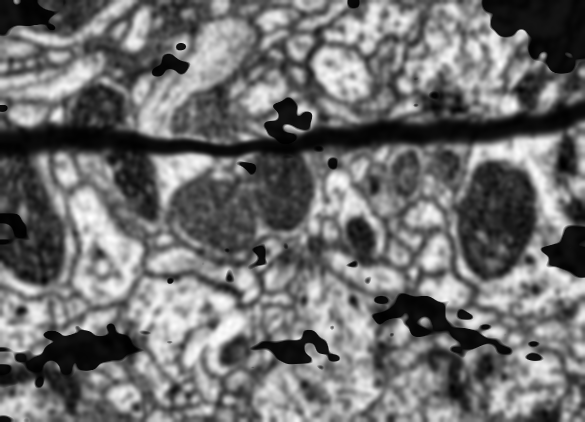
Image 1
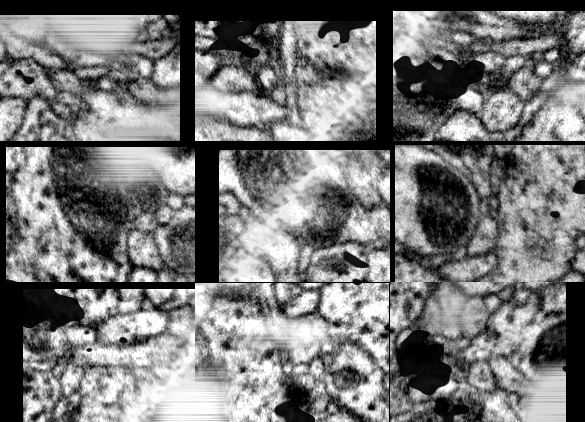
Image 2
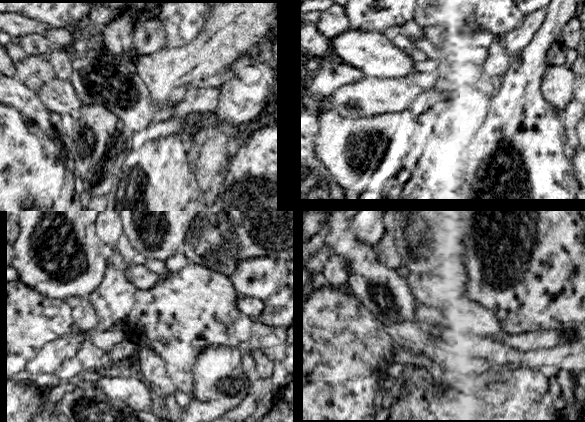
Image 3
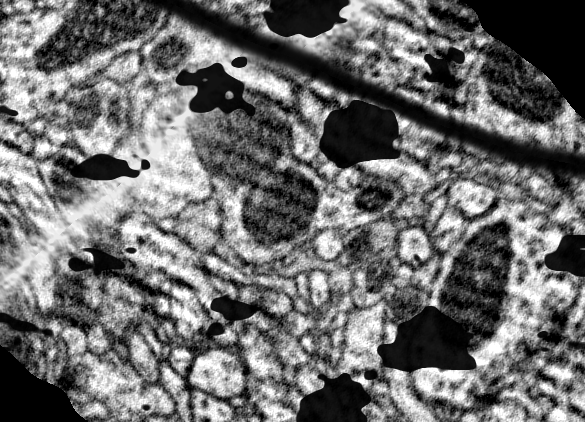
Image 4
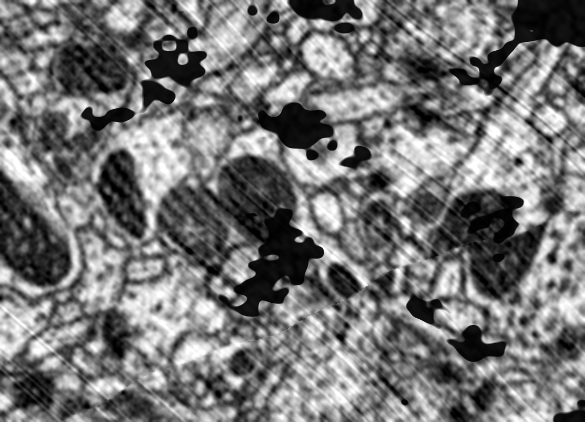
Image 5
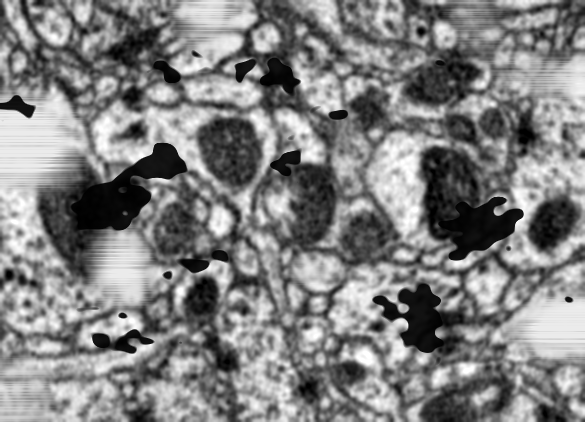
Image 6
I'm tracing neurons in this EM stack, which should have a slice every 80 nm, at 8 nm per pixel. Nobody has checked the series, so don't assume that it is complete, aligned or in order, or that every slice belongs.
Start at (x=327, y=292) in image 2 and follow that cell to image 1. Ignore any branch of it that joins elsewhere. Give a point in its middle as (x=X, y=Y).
(x=164, y=314)

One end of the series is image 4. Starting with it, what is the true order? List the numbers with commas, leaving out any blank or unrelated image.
4, 1, 5, 3, 6, 2

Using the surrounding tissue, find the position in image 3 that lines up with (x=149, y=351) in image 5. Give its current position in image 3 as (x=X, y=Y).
(x=167, y=357)

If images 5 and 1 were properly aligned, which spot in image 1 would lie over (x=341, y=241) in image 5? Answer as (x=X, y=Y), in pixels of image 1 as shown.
(x=368, y=197)

